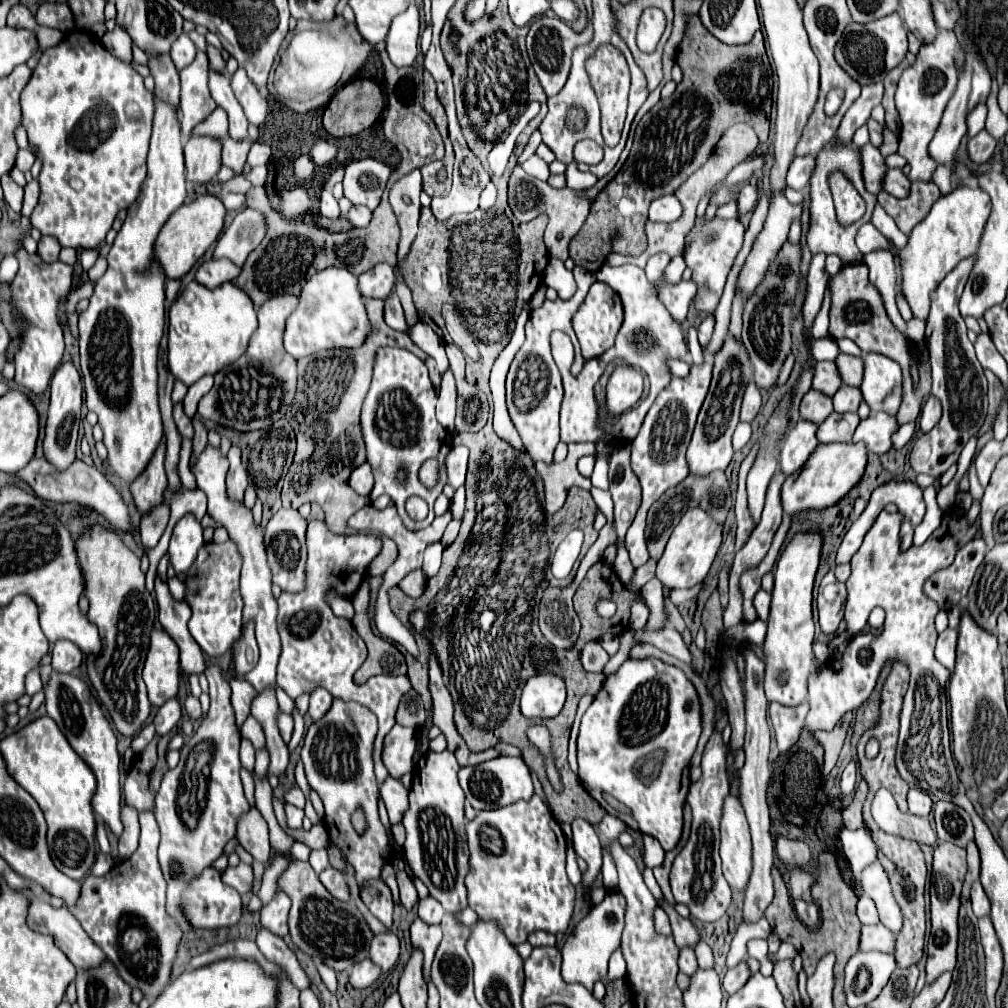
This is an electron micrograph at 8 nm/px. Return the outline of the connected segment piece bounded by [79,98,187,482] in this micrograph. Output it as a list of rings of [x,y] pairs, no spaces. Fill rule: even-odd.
[[[157,98],[147,168],[139,198],[129,206],[127,218],[107,254],[109,268],[97,280],[89,308],[79,314],[85,404],[97,412],[109,464],[125,482],[133,482],[145,470],[163,436],[157,354],[165,328],[167,278],[155,258],[155,240],[167,218],[187,196],[179,118],[169,104]]]

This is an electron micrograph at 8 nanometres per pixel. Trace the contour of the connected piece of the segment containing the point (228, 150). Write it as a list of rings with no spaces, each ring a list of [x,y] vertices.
[[[231,138],[223,140],[223,164],[229,166],[235,176],[243,174],[243,166],[247,162],[247,154],[249,154],[249,142],[235,142]]]

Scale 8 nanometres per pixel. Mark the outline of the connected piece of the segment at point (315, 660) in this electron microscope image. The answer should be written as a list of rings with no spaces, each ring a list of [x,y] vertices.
[[[311,520],[307,528],[307,588],[299,594],[287,594],[283,592],[277,600],[279,604],[279,636],[283,644],[283,652],[277,666],[277,684],[295,700],[303,692],[313,692],[317,686],[327,688],[335,698],[343,700],[355,700],[363,706],[367,706],[377,718],[379,718],[379,732],[375,738],[373,748],[373,760],[375,760],[375,774],[377,780],[383,782],[389,774],[383,766],[383,738],[389,734],[389,730],[395,726],[395,712],[401,696],[411,688],[409,678],[393,678],[393,676],[373,676],[367,680],[367,684],[357,686],[353,684],[353,674],[359,670],[363,660],[367,658],[365,642],[359,638],[351,622],[345,622],[343,618],[333,616],[333,611],[327,594],[335,592],[337,596],[351,598],[371,564],[371,560],[381,552],[381,538],[373,534],[351,534],[341,536],[327,530],[325,522]]]

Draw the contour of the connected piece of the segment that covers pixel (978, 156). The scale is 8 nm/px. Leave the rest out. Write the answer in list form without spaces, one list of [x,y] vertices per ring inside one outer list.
[[[981,130],[981,132],[979,132],[975,138],[971,138],[969,144],[967,144],[967,148],[969,148],[969,158],[971,158],[973,162],[977,162],[977,164],[987,162],[987,160],[993,156],[995,146],[997,146],[997,140],[995,140],[991,134],[987,134],[987,130]]]

